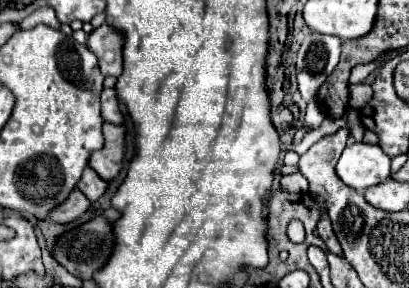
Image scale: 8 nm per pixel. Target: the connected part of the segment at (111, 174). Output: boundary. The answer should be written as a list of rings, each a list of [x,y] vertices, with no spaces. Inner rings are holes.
[[[104,123],[102,135],[104,135],[104,147],[94,151],[94,155],[90,155],[88,167],[92,167],[104,181],[110,181],[120,173],[122,167],[126,129],[122,125]]]

